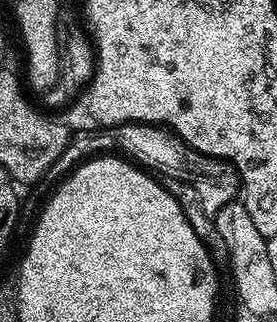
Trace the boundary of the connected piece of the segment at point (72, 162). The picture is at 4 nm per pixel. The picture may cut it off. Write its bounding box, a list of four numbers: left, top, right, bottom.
[51,122,240,216]

